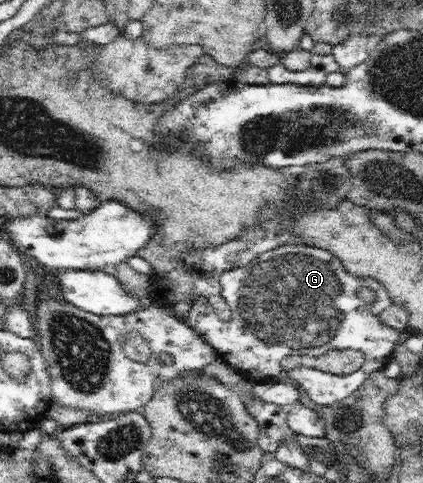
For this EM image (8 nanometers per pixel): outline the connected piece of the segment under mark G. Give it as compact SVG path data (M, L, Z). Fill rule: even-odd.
M284 245L284 247L278 247L278 249L274 249L274 251L260 253L256 259L252 259L252 261L250 261L250 263L246 266L224 271L224 273L219 277L219 283L221 285L221 295L224 297L226 302L228 302L230 310L232 310L232 317L230 317L230 319L222 319L221 317L218 317L218 314L214 311L214 308L212 308L206 297L200 296L198 299L196 299L196 301L194 301L194 303L192 303L188 315L183 317L182 320L186 322L188 326L192 327L192 329L196 330L198 334L202 335L202 337L219 353L219 357L221 359L223 359L235 371L246 377L246 379L252 383L271 383L276 378L287 375L286 373L282 372L280 363L282 363L282 359L284 359L284 357L288 357L289 355L295 354L300 356L317 356L322 355L331 349L353 349L362 351L365 357L365 362L357 373L352 374L352 379L354 379L354 381L352 381L350 393L344 393L344 398L346 398L351 394L354 394L357 389L363 385L363 382L367 379L367 377L374 373L374 371L384 370L386 365L388 365L388 362L393 357L394 345L396 345L396 343L398 343L398 339L400 339L399 329L394 329L384 324L384 322L378 318L380 317L380 313L382 313L382 311L393 304L388 292L386 291L386 288L384 287L384 284L381 284L380 280L376 280L372 277L359 278L354 277L354 275L350 275L348 270L344 268L342 260L338 259L338 257L334 257L330 250L318 249L318 247L306 247L306 245ZM362 286L365 286L370 289L370 291L377 293L377 298L374 303L366 304L364 300L358 298L358 289Z

